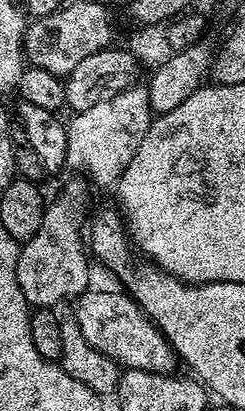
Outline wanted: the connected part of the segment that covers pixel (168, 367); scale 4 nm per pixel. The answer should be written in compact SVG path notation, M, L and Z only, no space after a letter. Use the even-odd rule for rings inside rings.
M90 289L77 296L75 306L77 306L75 318L83 337L87 337L87 345L111 357L111 361L115 361L118 367L131 371L150 371L160 375L172 375L178 370L179 360L177 354L173 352L173 346L167 341L167 337L163 337L163 333L149 320L147 313L143 313L139 304L124 290L96 291L96 289Z

